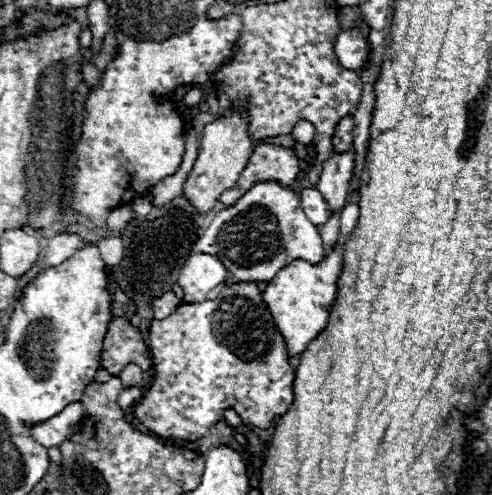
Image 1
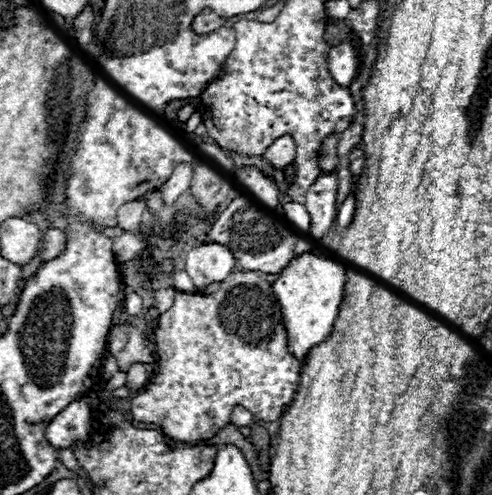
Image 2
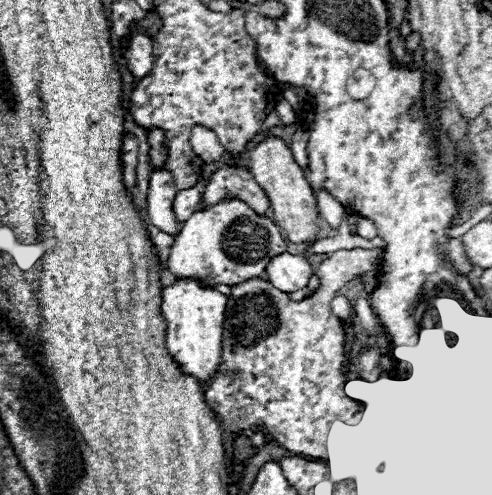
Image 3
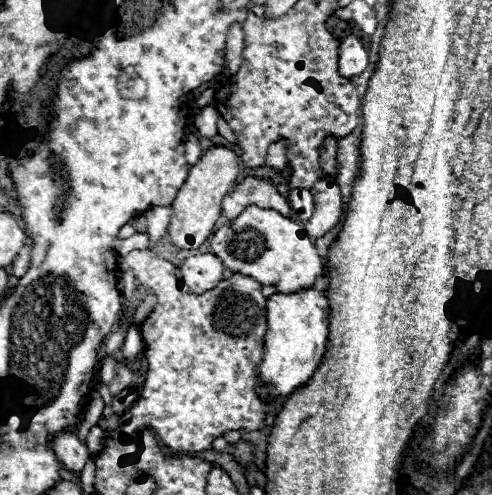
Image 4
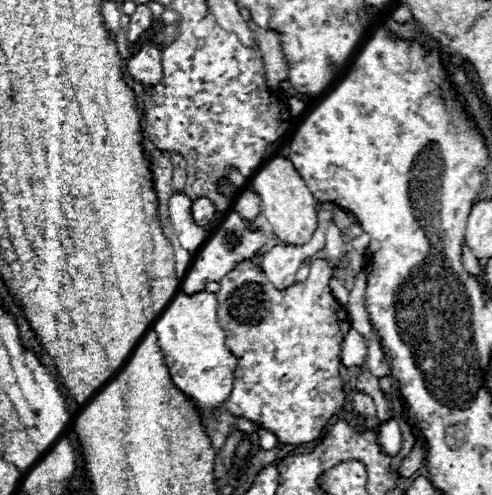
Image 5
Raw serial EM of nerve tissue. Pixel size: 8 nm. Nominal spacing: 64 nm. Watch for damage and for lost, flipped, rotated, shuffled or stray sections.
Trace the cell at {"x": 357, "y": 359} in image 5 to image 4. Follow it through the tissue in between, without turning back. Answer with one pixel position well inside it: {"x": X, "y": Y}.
{"x": 131, "y": 349}

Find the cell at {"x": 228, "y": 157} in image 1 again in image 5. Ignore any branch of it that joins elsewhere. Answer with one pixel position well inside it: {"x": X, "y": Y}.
{"x": 287, "y": 203}

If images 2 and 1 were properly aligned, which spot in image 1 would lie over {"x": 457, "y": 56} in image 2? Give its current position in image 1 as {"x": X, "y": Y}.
{"x": 461, "y": 52}

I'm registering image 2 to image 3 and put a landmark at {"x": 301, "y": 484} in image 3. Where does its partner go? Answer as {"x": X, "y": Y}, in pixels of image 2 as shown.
{"x": 197, "y": 476}

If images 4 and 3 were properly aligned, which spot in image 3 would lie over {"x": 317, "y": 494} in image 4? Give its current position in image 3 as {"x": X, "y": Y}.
{"x": 174, "y": 494}

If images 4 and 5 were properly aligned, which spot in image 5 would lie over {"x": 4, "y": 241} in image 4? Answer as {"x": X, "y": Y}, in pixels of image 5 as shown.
{"x": 481, "y": 236}

